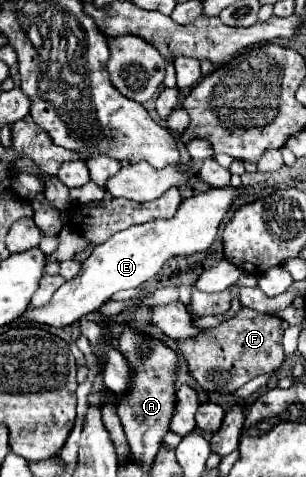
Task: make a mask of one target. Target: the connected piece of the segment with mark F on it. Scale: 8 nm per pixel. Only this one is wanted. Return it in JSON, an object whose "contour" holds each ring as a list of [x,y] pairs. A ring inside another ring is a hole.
{"contour":[[[240,308],[232,318],[226,318],[224,322],[220,322],[214,328],[202,330],[198,336],[194,336],[190,340],[178,342],[178,346],[180,346],[182,356],[186,358],[190,376],[200,384],[200,388],[206,394],[232,394],[240,386],[244,386],[246,382],[256,378],[258,374],[272,372],[274,368],[278,368],[284,362],[284,350],[282,350],[282,344],[280,344],[282,332],[284,330],[280,328],[280,318],[260,314],[260,312],[254,312],[250,308]]]}

